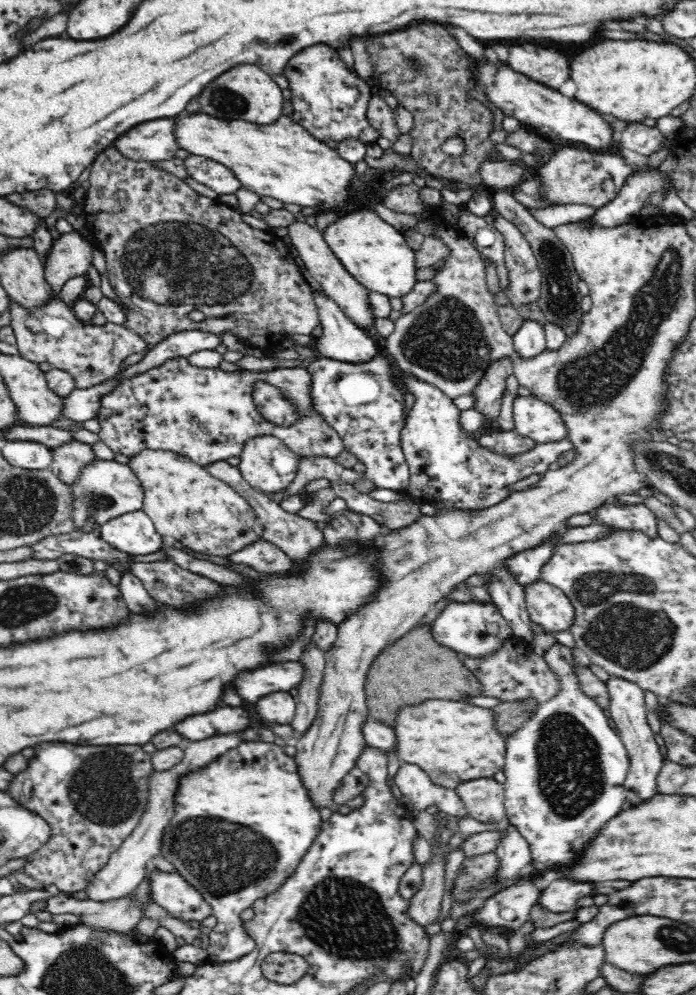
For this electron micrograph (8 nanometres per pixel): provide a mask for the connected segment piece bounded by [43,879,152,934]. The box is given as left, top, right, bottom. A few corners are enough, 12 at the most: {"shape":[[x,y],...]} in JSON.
{"shape":[[142,880],[130,895],[109,901],[60,892],[44,902],[53,916],[79,924],[127,934],[152,901]]}

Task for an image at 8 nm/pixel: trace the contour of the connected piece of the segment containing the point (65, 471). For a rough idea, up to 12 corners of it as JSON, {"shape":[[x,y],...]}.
{"shape":[[72,439],[52,449],[50,469],[69,485],[96,457]]}

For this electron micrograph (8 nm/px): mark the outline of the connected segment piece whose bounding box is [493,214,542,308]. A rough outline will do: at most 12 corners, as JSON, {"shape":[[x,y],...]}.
{"shape":[[500,214],[514,308],[538,301],[542,275],[527,238]]}

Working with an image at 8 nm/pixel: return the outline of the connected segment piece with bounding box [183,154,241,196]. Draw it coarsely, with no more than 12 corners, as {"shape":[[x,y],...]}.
{"shape":[[204,156],[183,159],[188,177],[232,194],[240,181],[226,165]]}

